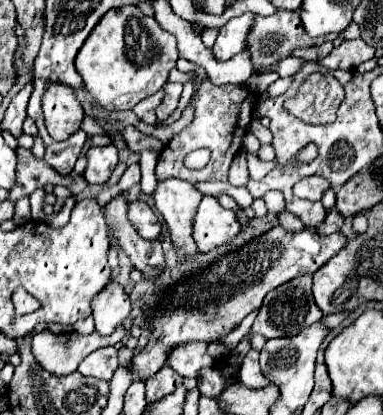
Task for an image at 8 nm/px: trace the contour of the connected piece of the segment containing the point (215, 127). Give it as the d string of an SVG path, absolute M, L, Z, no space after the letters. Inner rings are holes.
M205 77L201 81L197 93L191 97L191 105L195 107L195 117L161 151L159 163L155 169L157 179L177 177L177 179L185 179L189 183L195 183L195 181L227 181L227 171L229 171L231 159L241 149L247 127L253 119L255 93L247 85L221 85L221 87L217 87ZM197 147L209 147L213 155L211 155L211 163L207 165L207 169L191 171L183 165L183 159L189 151L193 151Z

